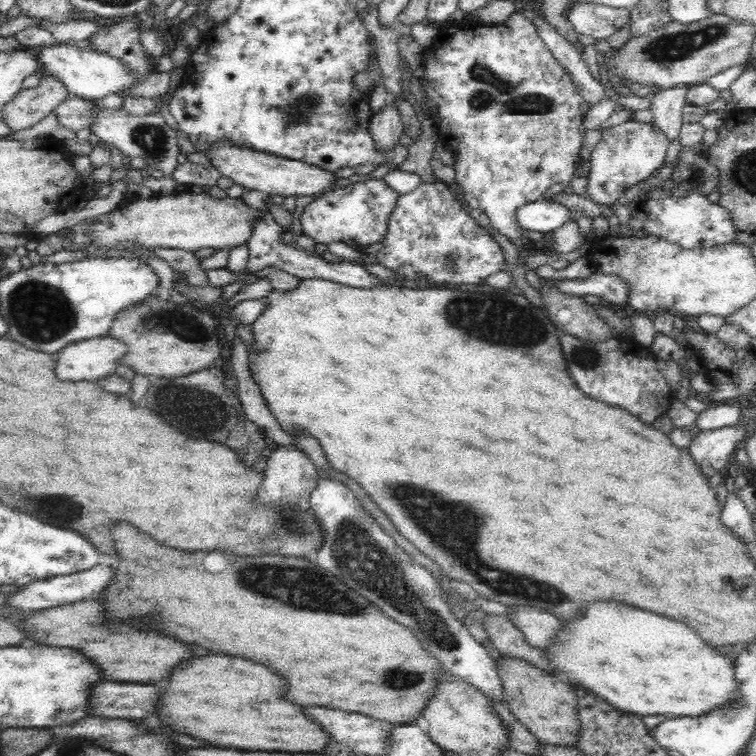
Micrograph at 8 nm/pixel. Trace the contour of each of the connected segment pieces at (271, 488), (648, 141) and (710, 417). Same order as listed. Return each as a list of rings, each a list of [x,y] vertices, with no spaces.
[[[296,448],[273,449],[266,461],[263,479],[256,493],[256,502],[266,505],[288,504],[293,505],[293,508],[305,509],[305,512],[308,512],[311,508],[309,496],[318,480],[317,467],[302,450]]]
[[[630,120],[618,126],[614,124],[612,128],[604,130],[599,143],[591,153],[586,200],[610,211],[612,198],[615,201],[620,199],[626,189],[645,180],[661,166],[668,147],[668,137],[654,122],[642,123]]]
[[[725,402],[717,403],[712,407],[702,410],[696,416],[692,424],[692,430],[697,432],[706,432],[724,428],[726,426],[734,426],[738,424],[741,416],[741,405],[726,405]]]

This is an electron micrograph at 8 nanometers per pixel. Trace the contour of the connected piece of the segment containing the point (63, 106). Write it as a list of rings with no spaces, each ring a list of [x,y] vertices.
[[[68,97],[54,107],[54,114],[58,124],[66,130],[77,132],[90,126],[91,118],[91,104],[87,99],[80,100],[77,97]]]

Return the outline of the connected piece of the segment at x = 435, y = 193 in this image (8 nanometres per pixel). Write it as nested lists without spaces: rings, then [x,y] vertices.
[[[421,183],[416,190],[403,196],[398,195],[396,206],[394,206],[388,226],[386,226],[385,235],[376,245],[378,248],[373,256],[378,266],[388,268],[398,278],[414,280],[414,282],[428,282],[436,287],[487,286],[486,280],[490,276],[506,271],[502,246],[488,229],[479,226],[464,212],[462,205],[452,197],[448,186],[443,183]]]

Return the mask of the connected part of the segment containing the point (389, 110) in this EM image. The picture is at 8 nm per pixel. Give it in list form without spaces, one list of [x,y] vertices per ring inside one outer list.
[[[388,100],[386,107],[372,116],[369,133],[373,139],[373,148],[376,148],[377,152],[390,152],[396,144],[400,144],[403,124],[397,108],[393,107],[392,100]]]

